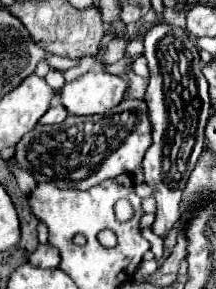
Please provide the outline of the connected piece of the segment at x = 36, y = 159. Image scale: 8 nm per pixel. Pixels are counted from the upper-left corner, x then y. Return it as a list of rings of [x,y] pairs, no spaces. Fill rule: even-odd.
[[[123,98],[115,108],[97,116],[69,116],[55,126],[35,126],[17,142],[17,160],[29,170],[37,182],[51,182],[59,188],[87,190],[107,178],[133,172],[143,162],[143,154],[151,146],[151,120],[147,102],[139,98]]]

